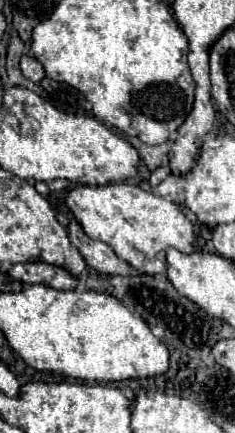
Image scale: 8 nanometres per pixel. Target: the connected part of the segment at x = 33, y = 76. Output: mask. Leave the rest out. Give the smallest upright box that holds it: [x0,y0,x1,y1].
[20,55,44,83]

